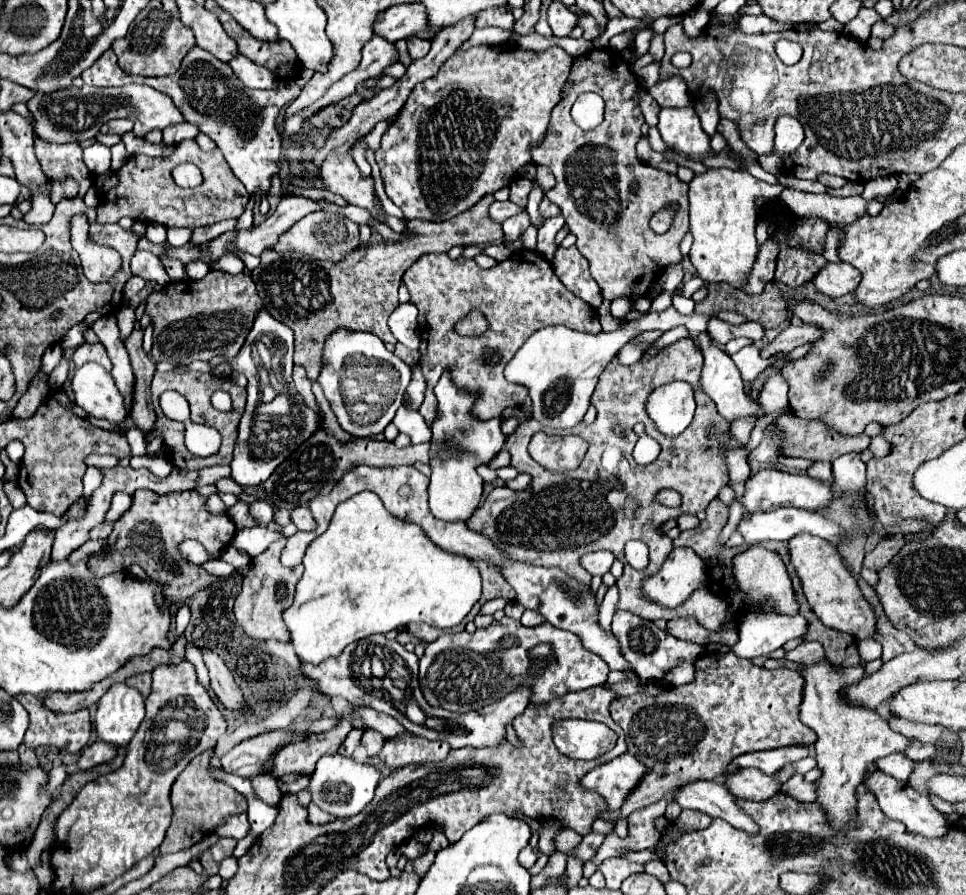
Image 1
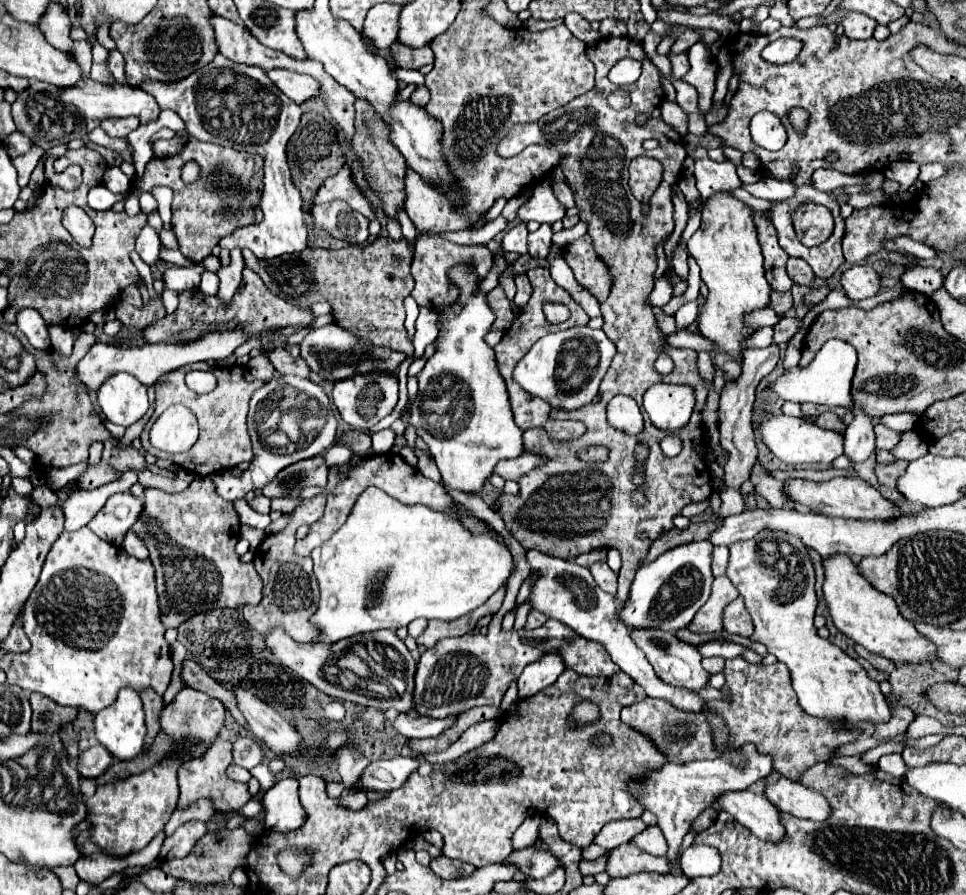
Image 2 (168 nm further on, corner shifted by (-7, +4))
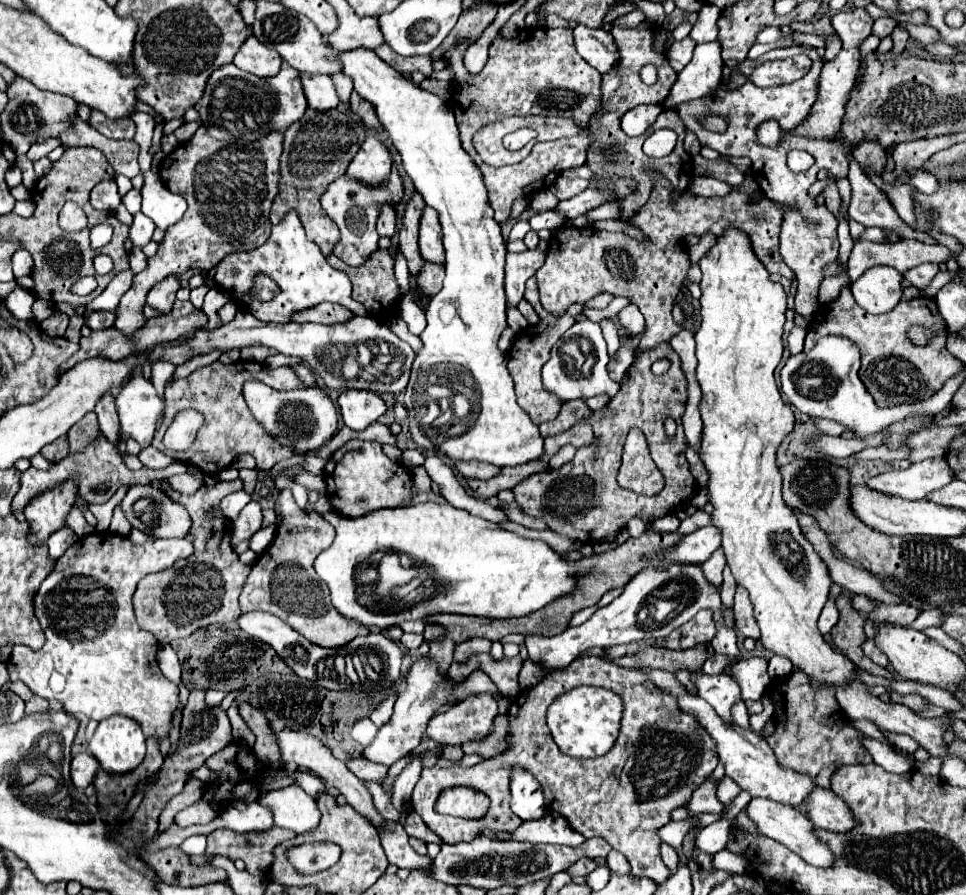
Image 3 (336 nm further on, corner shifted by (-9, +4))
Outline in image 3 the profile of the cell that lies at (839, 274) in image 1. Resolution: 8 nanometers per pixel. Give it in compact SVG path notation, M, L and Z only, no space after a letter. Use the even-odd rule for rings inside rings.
M874 266L850 284L856 302L870 314L890 312L902 300L904 276L890 266Z

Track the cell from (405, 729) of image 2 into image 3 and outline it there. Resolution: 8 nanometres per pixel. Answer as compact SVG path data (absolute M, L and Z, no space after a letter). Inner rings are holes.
M470 694L464 702L452 706L448 712L438 714L430 720L426 732L428 738L440 742L440 744L452 744L452 746L460 746L464 742L480 742L486 736L492 734L494 730L494 718L498 716L498 700L494 694Z

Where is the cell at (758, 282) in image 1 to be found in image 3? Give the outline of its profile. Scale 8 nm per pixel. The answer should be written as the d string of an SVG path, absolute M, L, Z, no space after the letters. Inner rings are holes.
M748 174L742 186L734 188L722 198L702 198L690 192L682 192L680 198L672 200L672 186L666 184L666 180L660 180L658 184L654 184L654 192L650 194L648 202L636 212L636 216L628 218L628 222L632 222L646 236L646 242L630 238L624 232L606 232L576 226L558 228L550 238L548 254L542 268L534 275L538 278L542 306L548 312L558 314L574 302L584 304L600 290L610 292L612 296L630 298L630 302L644 312L648 324L640 338L640 350L652 350L662 342L670 342L670 338L682 330L674 322L672 304L682 288L682 282L686 280L686 272L690 266L684 238L688 234L700 236L704 232L714 232L716 236L722 236L730 226L746 232L756 258L766 266L770 274L794 278L778 252L778 234L784 208L766 200L764 196L762 200L758 200L758 204L752 204L754 192L758 192L758 184L754 182L754 176Z

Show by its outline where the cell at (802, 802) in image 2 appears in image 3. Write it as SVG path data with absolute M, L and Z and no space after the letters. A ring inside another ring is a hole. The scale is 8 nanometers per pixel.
M816 788L810 804L804 810L816 828L824 828L830 832L850 832L856 826L856 818L850 812L848 804L838 798L832 790Z

